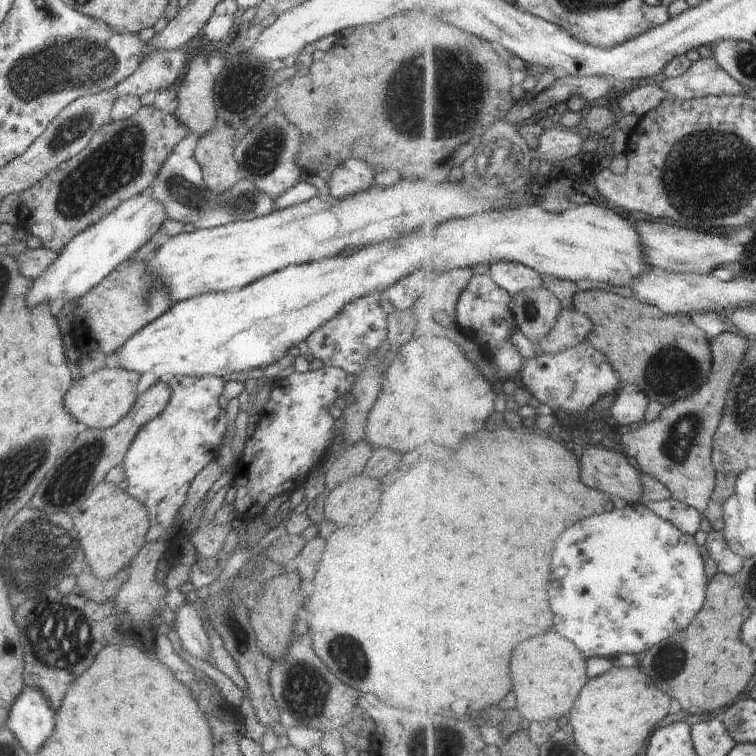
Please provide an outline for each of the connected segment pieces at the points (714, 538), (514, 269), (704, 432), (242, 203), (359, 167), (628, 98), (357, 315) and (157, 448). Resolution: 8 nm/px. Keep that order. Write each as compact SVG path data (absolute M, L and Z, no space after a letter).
M714 528L709 533L706 545L720 572L738 576L744 570L746 558L734 552L722 528Z
M502 261L491 266L491 275L502 288L516 293L544 285L543 276L537 270L519 262Z
M724 332L712 340L714 370L706 386L685 399L668 405L661 415L651 422L642 421L637 429L624 429L624 452L640 469L656 476L668 488L674 498L696 507L702 514L708 510L718 489L717 468L713 456L715 436L725 419L725 408L734 380L744 356L750 352L750 340L734 332Z
M170 153L159 174L154 186L149 190L151 195L164 205L169 218L184 224L193 224L196 229L211 229L234 221L249 221L275 210L276 198L262 192L244 176L233 184L232 189L213 193L204 182L200 165L190 154L184 157Z
M359 158L346 159L331 171L327 185L335 199L357 193L375 184L376 169Z
M657 81L654 84L638 87L630 94L626 94L621 105L625 114L636 114L641 121L644 121L668 97L670 97L669 92Z
M373 292L345 304L334 318L305 338L310 354L322 360L326 366L342 368L348 374L358 375L369 357L387 340L387 314L380 306L382 295Z
M178 375L169 381L166 380L166 384L171 390L170 400L166 408L163 408L158 416L142 425L129 446L123 462L125 477L128 480L128 487L125 491L147 508L150 526L145 536L146 542L161 539L162 535L168 535L169 540L170 536L174 536L173 541L175 541L178 535L182 535L182 533L172 534L178 528L175 526L178 511L185 503L195 476L208 463L216 459L217 452L222 447L222 438L225 436L232 414L232 411L225 411L218 403L226 380L215 376L195 377L188 375Z

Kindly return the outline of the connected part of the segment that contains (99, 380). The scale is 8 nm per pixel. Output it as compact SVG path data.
M122 367L85 372L65 394L64 406L78 422L84 422L90 429L110 428L130 412L139 397L137 383L140 377L137 372Z

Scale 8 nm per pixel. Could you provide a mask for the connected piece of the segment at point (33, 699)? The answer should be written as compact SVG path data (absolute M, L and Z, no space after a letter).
M25 685L11 706L6 725L32 755L50 738L55 712L48 697L38 687Z

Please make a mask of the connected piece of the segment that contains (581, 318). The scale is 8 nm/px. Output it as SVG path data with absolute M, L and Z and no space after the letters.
M564 307L558 315L556 324L542 338L540 345L546 352L561 353L586 342L595 327L595 322L587 314L580 312L577 308Z

